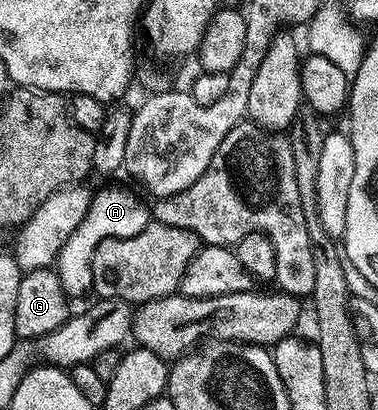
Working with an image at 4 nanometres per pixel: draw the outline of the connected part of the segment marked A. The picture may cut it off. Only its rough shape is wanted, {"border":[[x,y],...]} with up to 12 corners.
{"border":[[108,186],[57,255],[67,297],[93,291],[101,240],[128,239],[152,221],[134,192]]}

